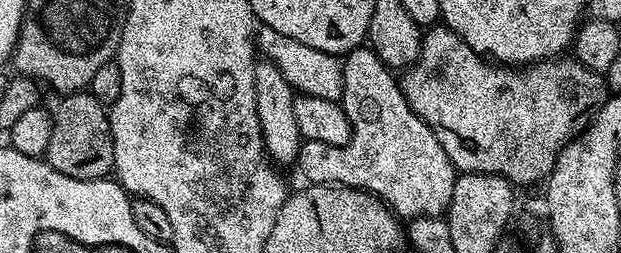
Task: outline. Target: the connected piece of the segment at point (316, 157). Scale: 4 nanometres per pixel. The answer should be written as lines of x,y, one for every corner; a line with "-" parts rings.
368,46
356,48
354,52
348,53
348,55
344,57
341,73
343,74
343,94
341,95
339,103
341,107
344,108
347,118
351,122
353,133
351,134
351,138
342,146
342,148
327,146
323,142
311,142
310,140
302,143
295,164
296,167
301,167
302,174
307,178
306,181
308,181
309,184
335,184
347,188
363,188
365,191
372,192
373,195
384,200
385,203
393,209
394,213
401,218
412,218
414,216
441,216
442,214
448,213
451,194
455,190
455,182
457,181
459,173
457,169
454,168
453,163
447,158
443,146
439,146
439,138
435,138
435,134
427,126
427,122
420,120
411,110
411,106
407,102
407,98
401,89
398,77
394,75
391,69
387,67
375,53
373,53
373,49

